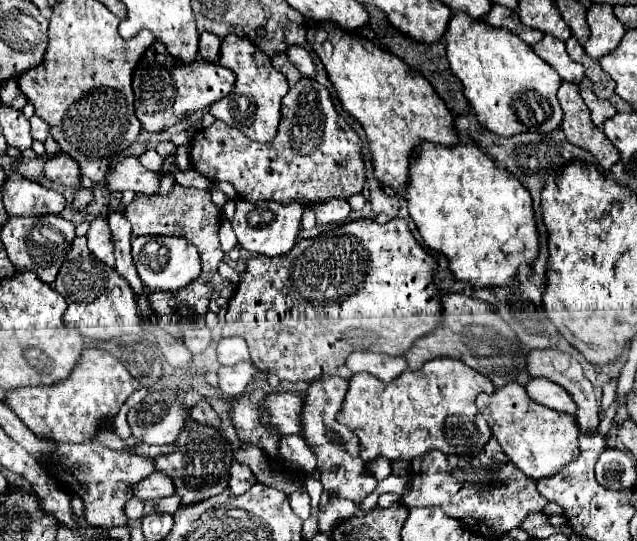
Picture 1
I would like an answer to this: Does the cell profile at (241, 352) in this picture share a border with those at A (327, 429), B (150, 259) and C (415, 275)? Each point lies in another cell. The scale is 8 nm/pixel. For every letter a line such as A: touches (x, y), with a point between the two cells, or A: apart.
A: apart
B: apart
C: touches (246, 343)

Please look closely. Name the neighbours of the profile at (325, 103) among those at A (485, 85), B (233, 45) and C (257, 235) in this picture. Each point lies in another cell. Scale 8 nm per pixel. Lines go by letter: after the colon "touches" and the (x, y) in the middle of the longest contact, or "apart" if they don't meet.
A: apart
B: touches (277, 125)
C: touches (274, 199)

